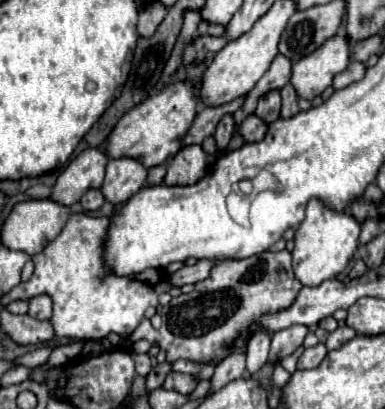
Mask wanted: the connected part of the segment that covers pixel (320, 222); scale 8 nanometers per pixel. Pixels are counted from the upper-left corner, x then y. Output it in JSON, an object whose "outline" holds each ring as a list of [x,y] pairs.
{"outline":[[[312,199],[306,207],[306,219],[296,229],[292,267],[294,275],[302,285],[316,287],[326,279],[334,279],[350,263],[360,237],[360,223],[350,213],[340,213],[324,207],[322,201]]]}

